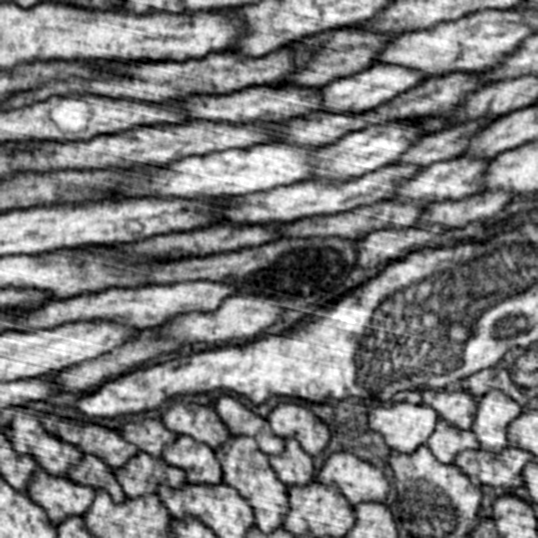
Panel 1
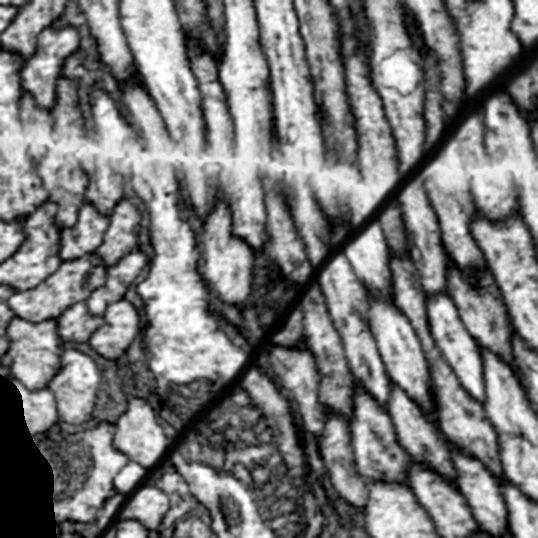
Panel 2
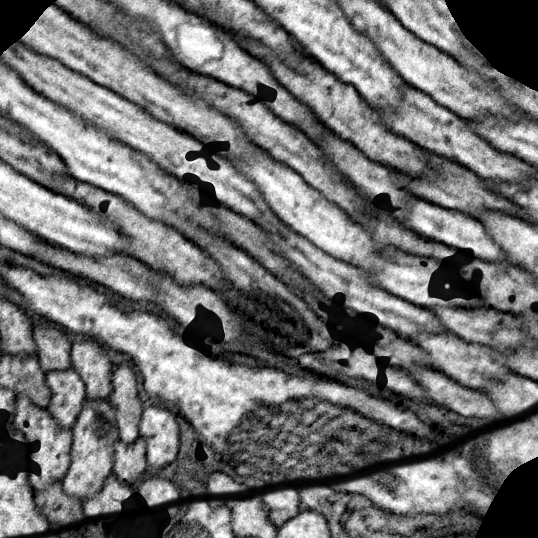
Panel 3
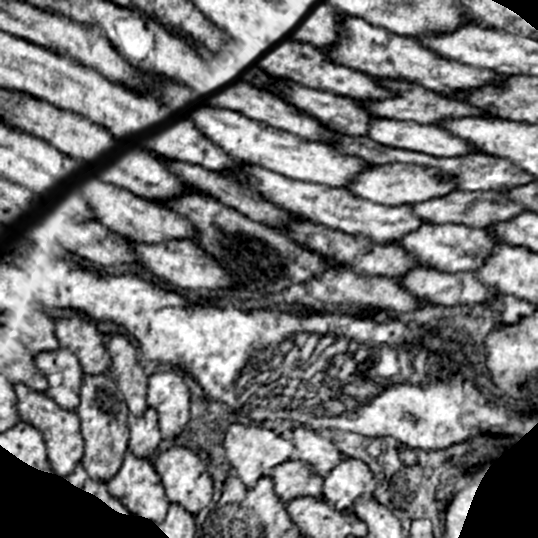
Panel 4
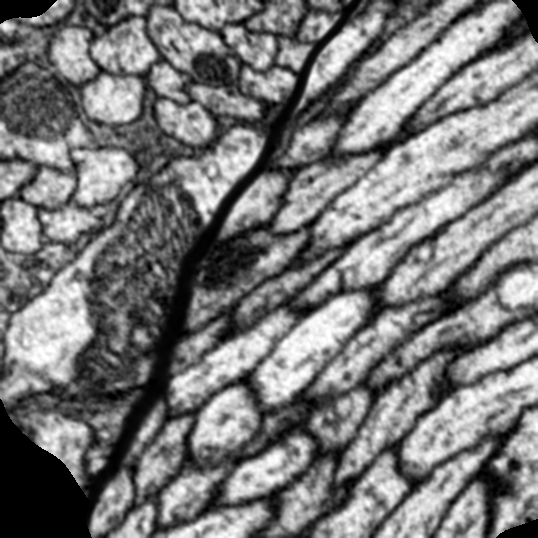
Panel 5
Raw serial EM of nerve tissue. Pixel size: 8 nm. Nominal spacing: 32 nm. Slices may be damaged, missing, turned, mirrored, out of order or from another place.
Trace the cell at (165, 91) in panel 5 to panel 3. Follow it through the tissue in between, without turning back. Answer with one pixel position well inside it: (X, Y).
(130, 462)

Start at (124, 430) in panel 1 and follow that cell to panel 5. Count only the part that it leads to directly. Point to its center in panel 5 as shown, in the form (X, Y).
(294, 54)

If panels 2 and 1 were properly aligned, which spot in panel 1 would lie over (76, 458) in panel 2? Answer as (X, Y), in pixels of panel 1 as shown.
(421, 495)

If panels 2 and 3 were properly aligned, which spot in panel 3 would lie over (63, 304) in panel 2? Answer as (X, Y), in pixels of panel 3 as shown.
(105, 454)

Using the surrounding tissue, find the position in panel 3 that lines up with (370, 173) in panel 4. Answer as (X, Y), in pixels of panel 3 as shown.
(405, 265)

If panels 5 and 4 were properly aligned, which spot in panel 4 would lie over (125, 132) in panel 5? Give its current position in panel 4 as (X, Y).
(206, 455)

